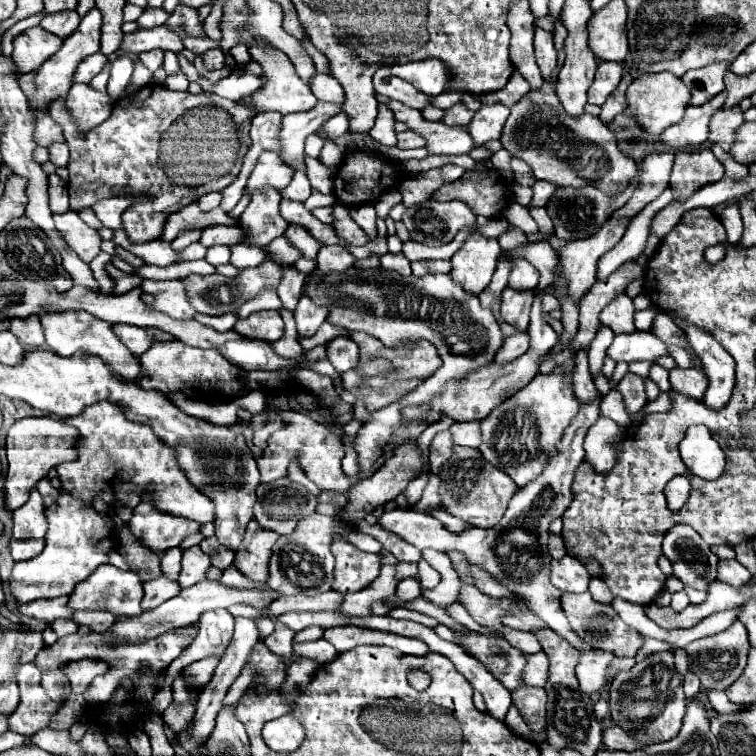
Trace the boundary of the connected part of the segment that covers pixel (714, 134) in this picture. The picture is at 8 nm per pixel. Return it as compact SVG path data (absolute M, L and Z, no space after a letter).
M740 106L732 108L720 108L716 112L716 118L712 118L712 130L708 142L722 146L726 152L730 152L736 130L744 124L744 110Z

